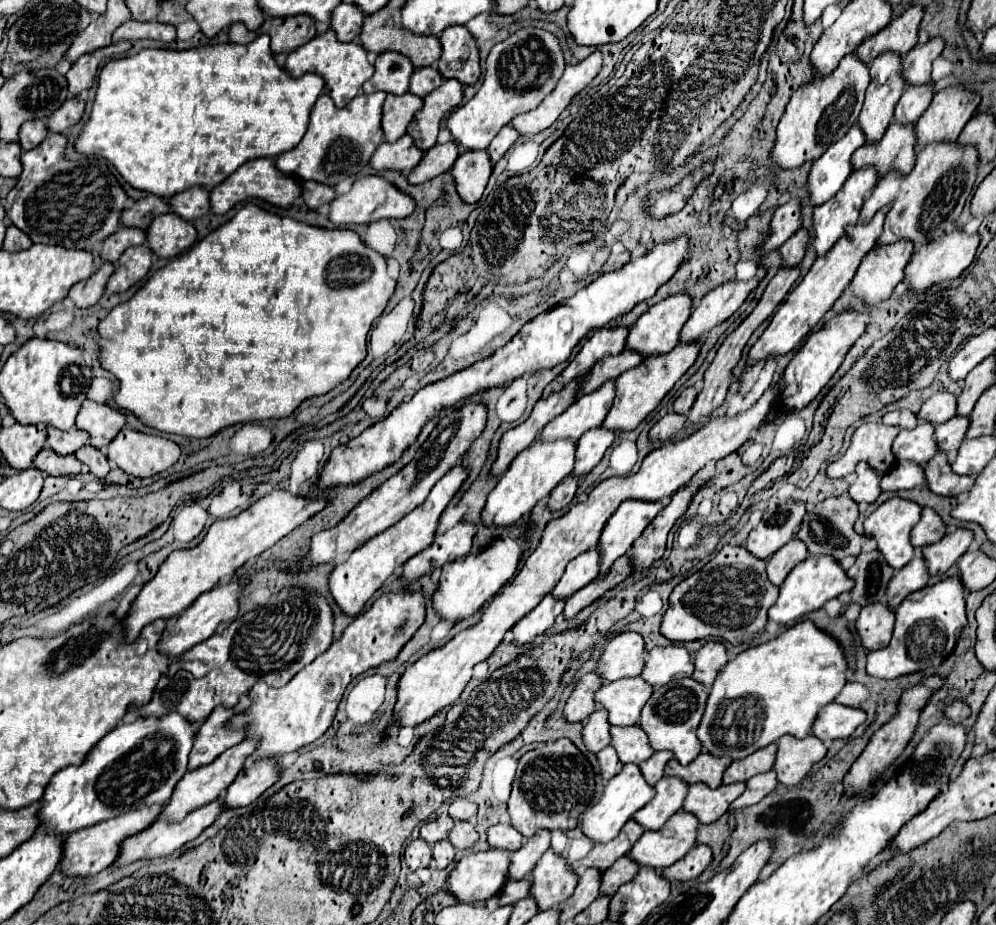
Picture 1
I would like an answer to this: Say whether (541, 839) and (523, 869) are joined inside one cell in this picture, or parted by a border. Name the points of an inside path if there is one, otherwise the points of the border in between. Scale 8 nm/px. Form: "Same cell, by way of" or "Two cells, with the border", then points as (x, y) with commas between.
Same cell, by way of (527, 853)

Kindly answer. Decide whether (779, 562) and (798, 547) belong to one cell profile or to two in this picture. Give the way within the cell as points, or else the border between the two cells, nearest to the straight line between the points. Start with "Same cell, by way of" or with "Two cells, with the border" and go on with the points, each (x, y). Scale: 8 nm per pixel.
Same cell, by way of (786, 551)

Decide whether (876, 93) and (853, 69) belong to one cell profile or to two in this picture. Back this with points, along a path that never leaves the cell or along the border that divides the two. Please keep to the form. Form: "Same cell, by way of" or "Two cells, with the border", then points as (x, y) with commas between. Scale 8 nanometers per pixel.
Two cells, with the border (857, 124), (858, 117), (860, 116), (863, 107), (863, 102), (865, 101), (866, 89), (868, 88), (868, 85), (871, 81), (869, 66)

